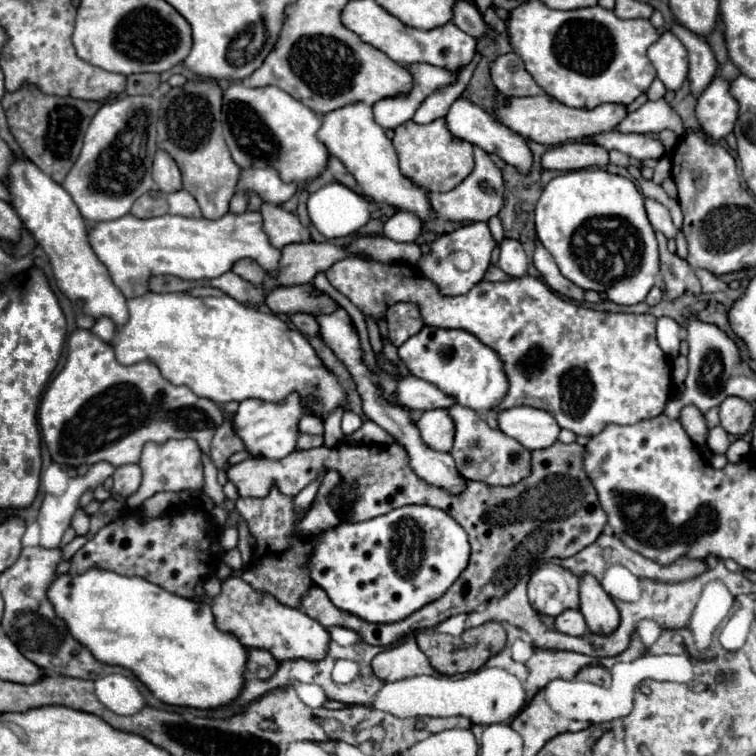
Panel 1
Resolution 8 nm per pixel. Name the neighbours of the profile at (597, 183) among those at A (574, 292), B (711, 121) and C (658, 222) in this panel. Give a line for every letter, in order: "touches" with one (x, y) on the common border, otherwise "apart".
A: touches (558, 265)
B: apart
C: touches (647, 216)

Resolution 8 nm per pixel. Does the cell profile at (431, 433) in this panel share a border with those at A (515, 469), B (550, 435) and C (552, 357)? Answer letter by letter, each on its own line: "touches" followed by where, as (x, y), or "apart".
A: touches (454, 429)
B: apart
C: apart

